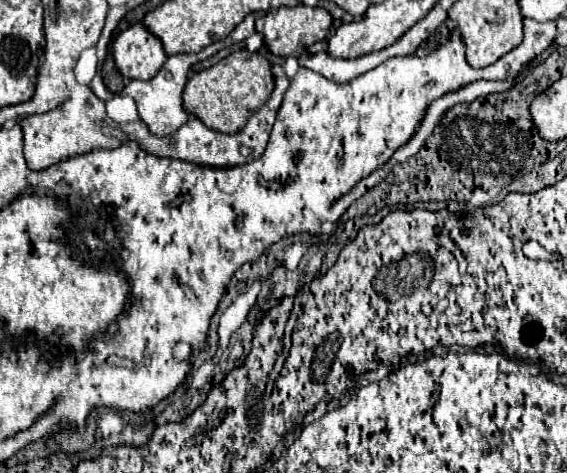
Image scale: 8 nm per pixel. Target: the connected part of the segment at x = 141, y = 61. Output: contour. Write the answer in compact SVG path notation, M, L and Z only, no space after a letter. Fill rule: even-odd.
M141 24L129 26L113 42L113 58L119 74L127 80L151 80L165 64L161 40Z

